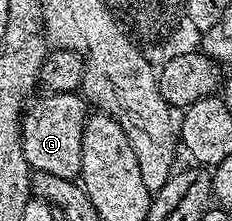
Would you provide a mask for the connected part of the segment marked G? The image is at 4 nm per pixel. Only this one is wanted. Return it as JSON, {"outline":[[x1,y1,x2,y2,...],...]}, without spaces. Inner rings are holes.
{"outline":[[74,91,43,93,40,96,40,99,32,98,23,113,25,161,32,172,40,175,53,173,53,177,75,179,79,174,81,137,89,114,88,104,82,94]]}

